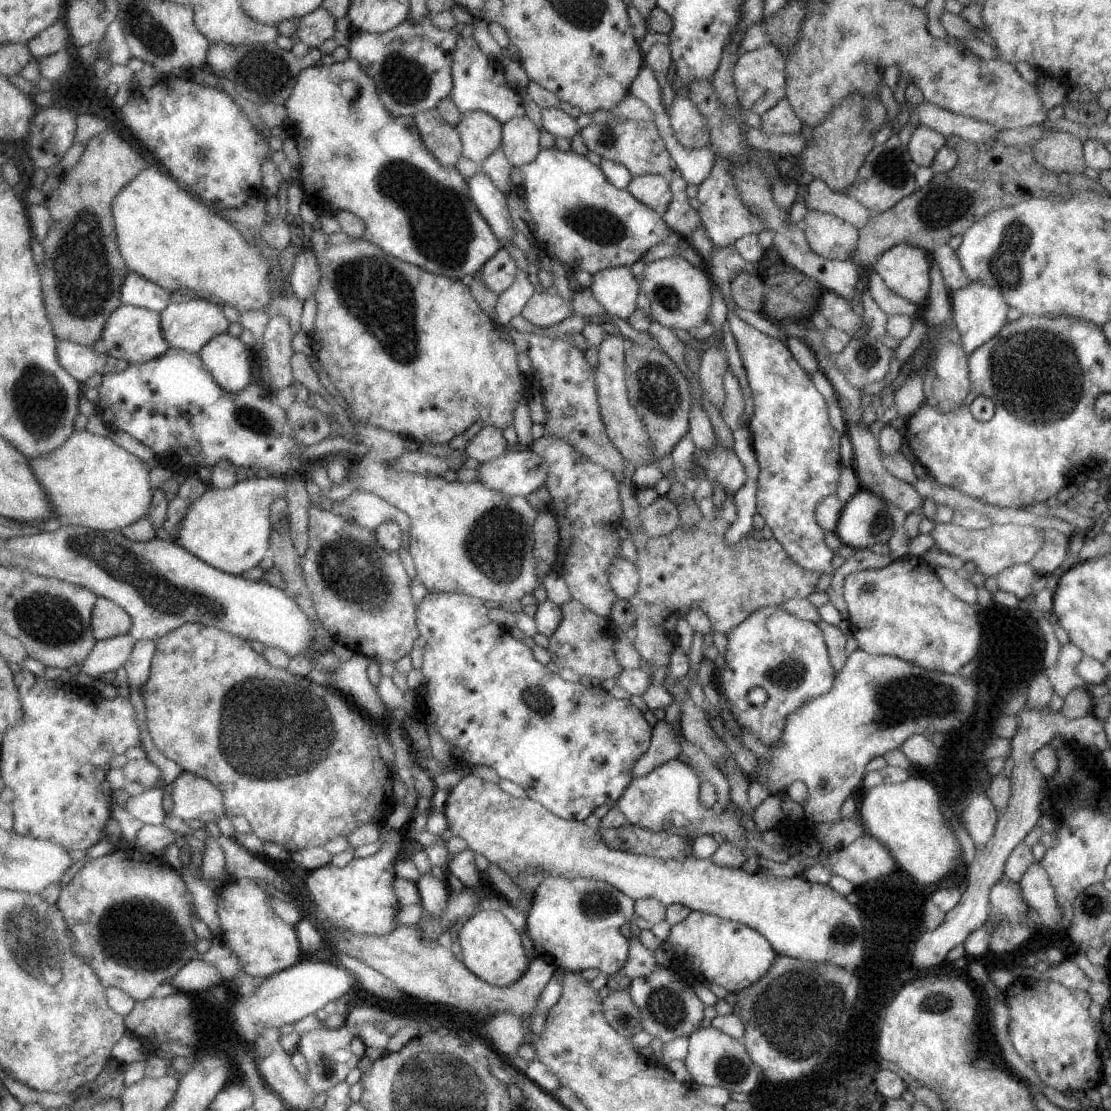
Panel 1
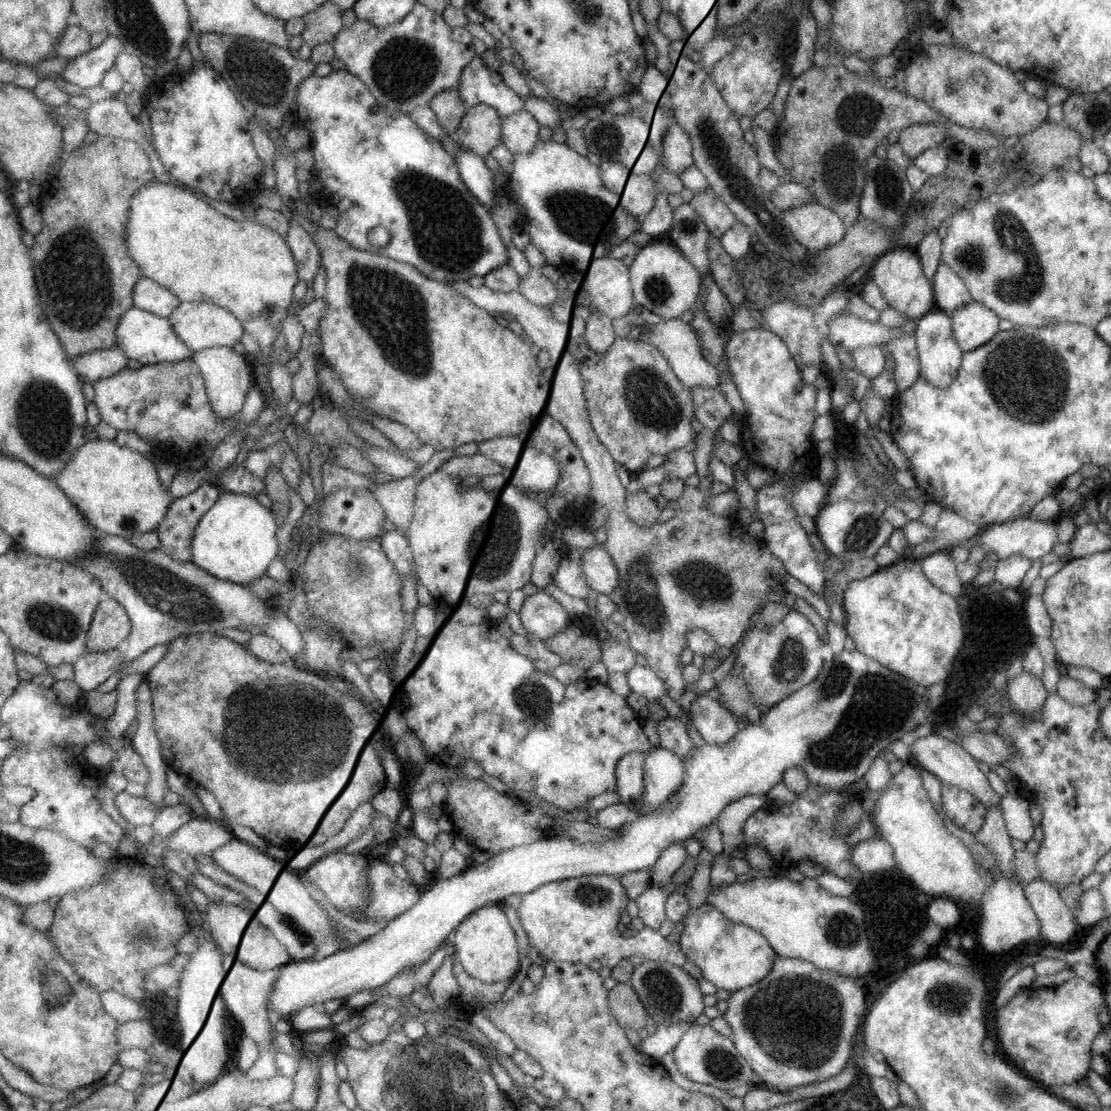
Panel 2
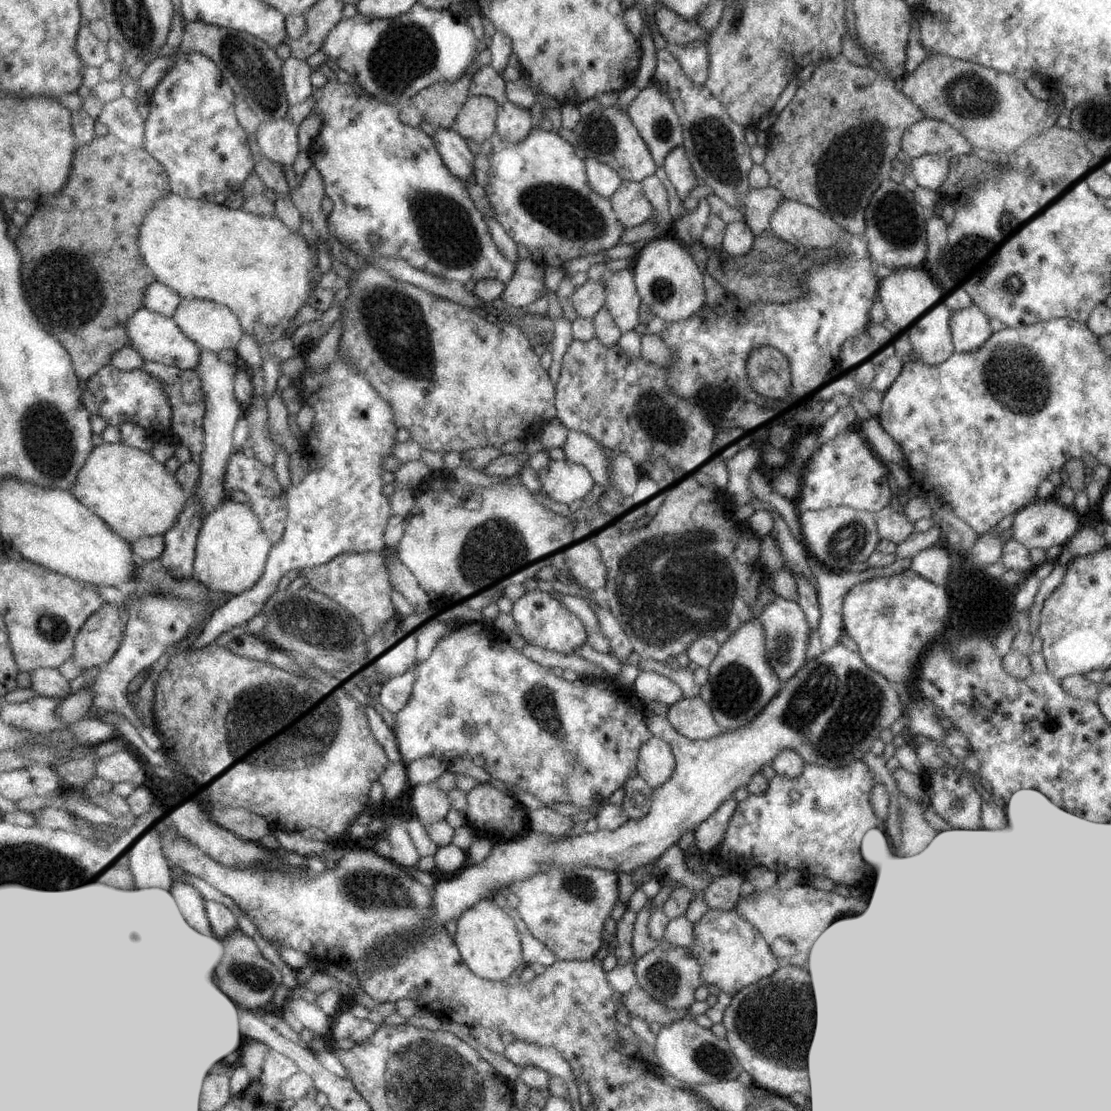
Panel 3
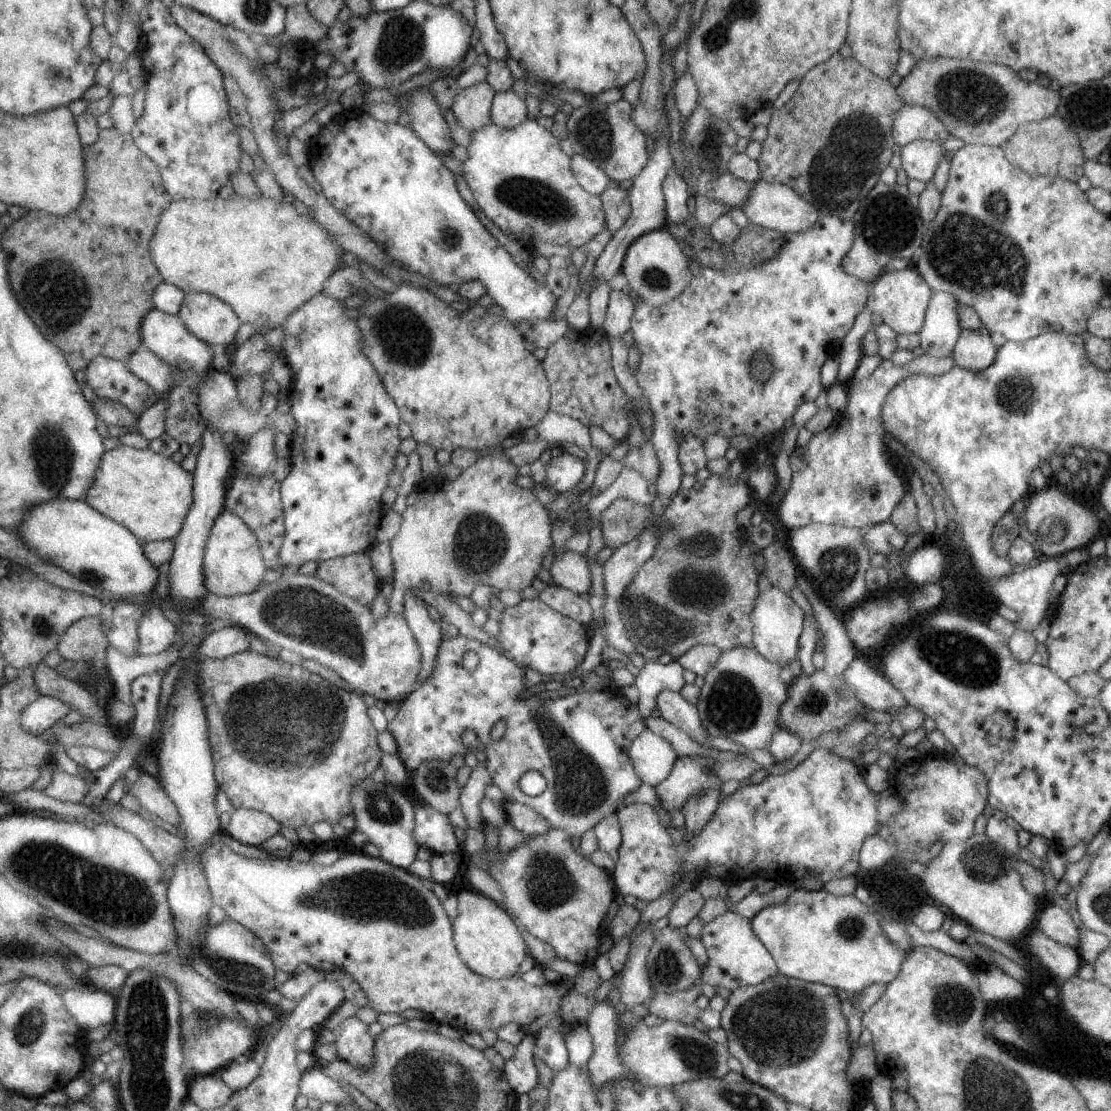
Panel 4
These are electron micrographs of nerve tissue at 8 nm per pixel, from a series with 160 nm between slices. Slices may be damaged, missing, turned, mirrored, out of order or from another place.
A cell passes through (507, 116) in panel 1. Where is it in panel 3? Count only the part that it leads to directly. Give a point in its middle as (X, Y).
(487, 82)

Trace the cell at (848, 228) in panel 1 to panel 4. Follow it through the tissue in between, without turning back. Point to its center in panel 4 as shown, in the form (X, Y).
(777, 207)

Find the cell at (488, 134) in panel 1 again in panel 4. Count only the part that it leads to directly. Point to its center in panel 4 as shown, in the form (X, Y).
(473, 108)

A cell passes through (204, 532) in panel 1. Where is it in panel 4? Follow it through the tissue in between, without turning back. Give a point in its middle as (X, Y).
(233, 563)

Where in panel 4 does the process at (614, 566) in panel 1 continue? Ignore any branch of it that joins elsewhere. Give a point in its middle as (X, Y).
(569, 570)

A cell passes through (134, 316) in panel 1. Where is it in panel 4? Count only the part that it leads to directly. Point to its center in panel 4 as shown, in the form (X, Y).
(163, 334)

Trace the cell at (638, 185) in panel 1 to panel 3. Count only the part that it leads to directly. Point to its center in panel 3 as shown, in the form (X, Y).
(630, 205)

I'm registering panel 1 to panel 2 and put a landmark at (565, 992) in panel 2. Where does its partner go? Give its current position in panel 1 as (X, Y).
(569, 994)

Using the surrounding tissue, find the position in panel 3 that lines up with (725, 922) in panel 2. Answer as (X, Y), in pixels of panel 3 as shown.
(725, 920)

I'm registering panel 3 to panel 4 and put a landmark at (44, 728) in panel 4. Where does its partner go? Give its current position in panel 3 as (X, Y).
(48, 733)

